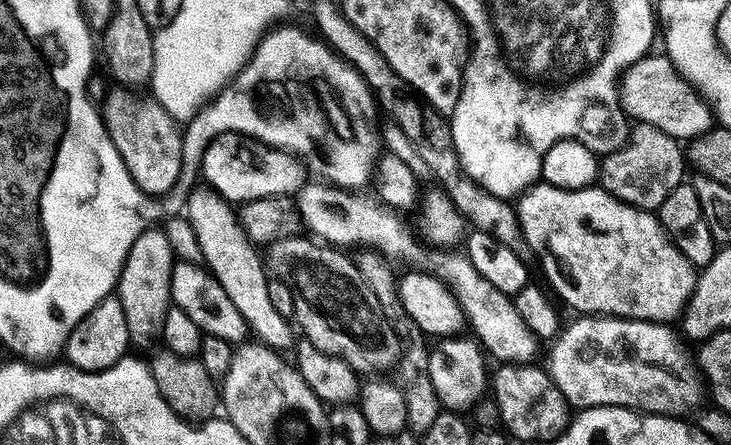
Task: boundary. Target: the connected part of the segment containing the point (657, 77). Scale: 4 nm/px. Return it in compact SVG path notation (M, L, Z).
M649 54L622 76L622 103L631 119L664 131L679 142L691 142L714 127L712 108L666 55Z

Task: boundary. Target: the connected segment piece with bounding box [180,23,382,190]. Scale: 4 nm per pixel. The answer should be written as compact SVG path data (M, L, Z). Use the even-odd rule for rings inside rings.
M287 24L265 32L259 46L252 51L251 58L236 79L213 96L193 120L183 125L180 142L181 180L192 182L195 181L195 176L197 179L204 151L214 137L236 132L240 136L255 140L257 144L267 144L279 152L299 156L311 171L313 168L320 175L317 177L337 188L364 190L360 188L366 187L367 184L369 187L373 183L378 153L382 148L382 132L378 124L376 128L378 101L375 95L370 91L364 77L331 44L311 31L303 32L302 29Z

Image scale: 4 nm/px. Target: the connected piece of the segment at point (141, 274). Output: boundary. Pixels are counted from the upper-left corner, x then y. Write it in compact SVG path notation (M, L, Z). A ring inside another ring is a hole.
M160 226L145 227L144 232L138 234L138 242L130 246L130 254L126 254L115 295L122 302L122 310L126 314L126 330L130 330L130 341L135 347L137 344L144 348L160 335L168 309L173 307L170 278L176 262L177 256L172 252L170 241Z

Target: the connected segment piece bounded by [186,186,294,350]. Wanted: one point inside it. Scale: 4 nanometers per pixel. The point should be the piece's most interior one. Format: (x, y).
(229, 254)

